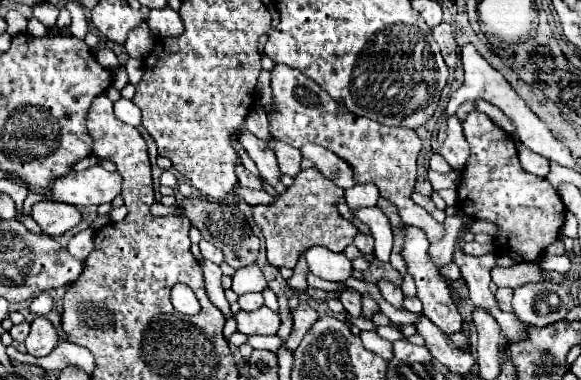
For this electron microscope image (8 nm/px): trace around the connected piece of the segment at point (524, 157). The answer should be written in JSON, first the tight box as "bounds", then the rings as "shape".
{"bounds":[516,143,550,177],"shape":[[[516,143],[518,147],[518,155],[520,155],[520,163],[524,167],[524,171],[534,173],[538,177],[546,177],[550,173],[550,163],[546,159],[542,159],[538,153],[532,153],[526,149],[526,145]]]}

